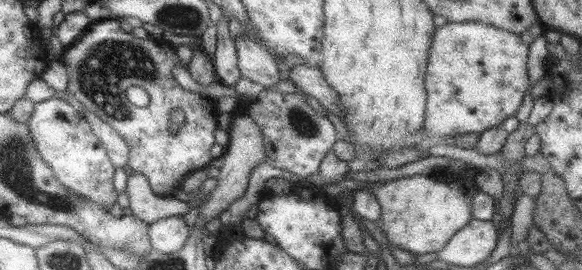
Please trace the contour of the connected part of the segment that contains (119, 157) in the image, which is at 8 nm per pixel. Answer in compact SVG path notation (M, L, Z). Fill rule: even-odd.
M83 109L81 114L89 123L93 134L101 141L111 164L113 164L115 168L123 168L123 166L127 164L127 156L129 156L127 143L123 141L122 137L120 137L113 128L105 124L101 118L97 118L93 112Z

